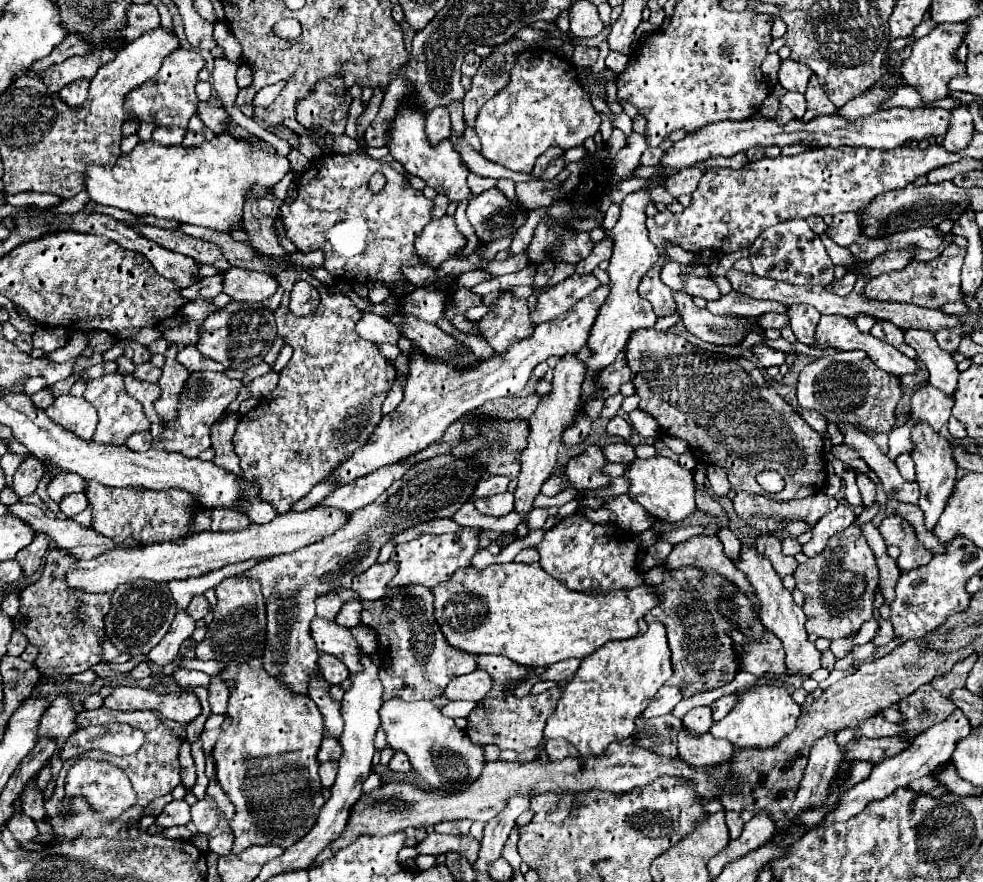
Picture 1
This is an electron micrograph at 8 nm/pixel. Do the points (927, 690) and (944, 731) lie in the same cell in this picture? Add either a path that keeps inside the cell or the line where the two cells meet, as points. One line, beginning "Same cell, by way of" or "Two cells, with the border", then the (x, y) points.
Two cells, with the border (910, 741), (920, 735), (921, 732), (927, 730), (927, 728), (945, 721), (945, 718), (952, 714), (956, 707)

